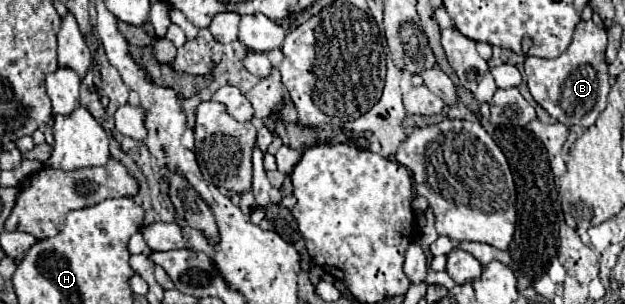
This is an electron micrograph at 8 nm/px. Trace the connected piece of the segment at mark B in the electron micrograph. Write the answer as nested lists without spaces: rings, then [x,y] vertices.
[[[581,21],[575,27],[573,41],[557,59],[525,59],[525,77],[533,99],[559,123],[567,127],[591,127],[599,113],[605,109],[609,93],[609,73],[605,61],[607,33],[593,21]]]

